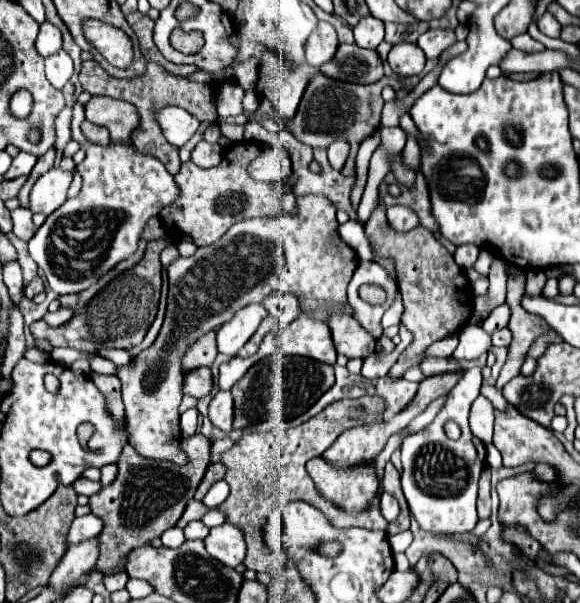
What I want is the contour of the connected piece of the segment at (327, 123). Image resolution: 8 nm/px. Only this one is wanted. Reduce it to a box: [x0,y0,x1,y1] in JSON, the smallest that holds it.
[286,71,404,177]

